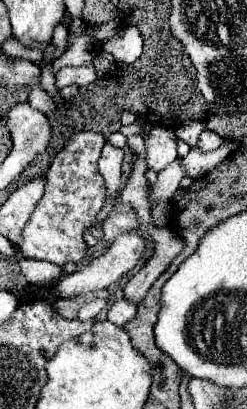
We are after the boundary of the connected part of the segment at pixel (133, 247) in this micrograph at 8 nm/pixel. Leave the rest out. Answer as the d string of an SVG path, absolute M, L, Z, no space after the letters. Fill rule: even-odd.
M138 231L120 233L120 235L114 239L114 243L110 245L110 249L108 249L102 257L94 259L88 267L80 269L80 271L76 271L76 273L72 273L72 275L64 275L64 277L56 283L56 291L58 291L60 295L64 295L64 297L76 297L76 295L80 295L80 293L106 289L106 287L110 287L112 283L116 283L124 273L128 273L128 271L142 259L144 251L146 251L146 243L144 243L144 239L138 235Z

